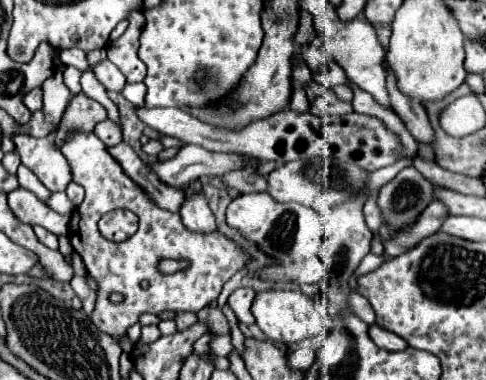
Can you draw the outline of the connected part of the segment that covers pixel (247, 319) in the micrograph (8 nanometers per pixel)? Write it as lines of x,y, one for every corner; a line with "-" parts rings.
238,288
232,292
232,296
228,298
228,304
232,306
232,310
236,312
236,318
242,322
242,324
252,324
254,322
254,316
250,312
250,306
254,302
254,296
256,292
250,290
250,288

